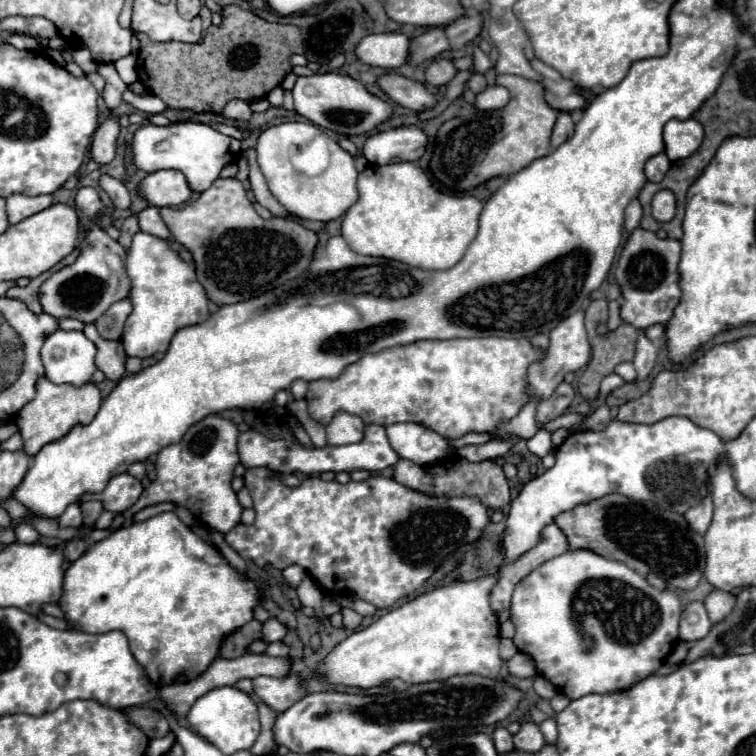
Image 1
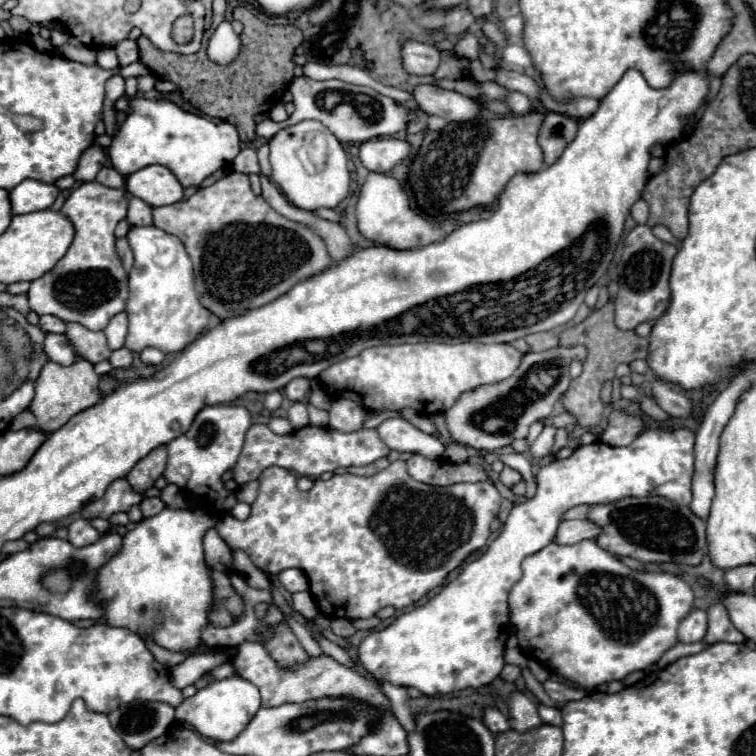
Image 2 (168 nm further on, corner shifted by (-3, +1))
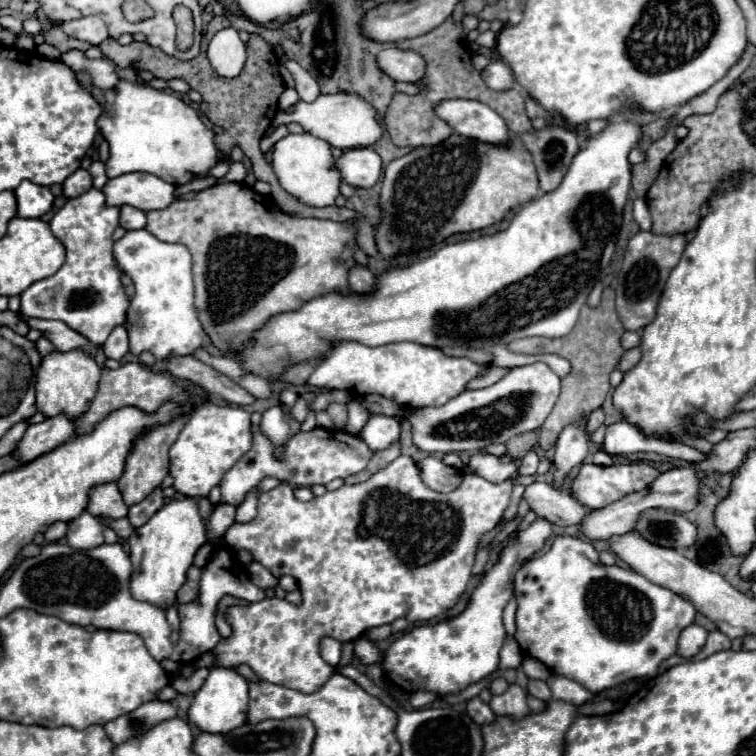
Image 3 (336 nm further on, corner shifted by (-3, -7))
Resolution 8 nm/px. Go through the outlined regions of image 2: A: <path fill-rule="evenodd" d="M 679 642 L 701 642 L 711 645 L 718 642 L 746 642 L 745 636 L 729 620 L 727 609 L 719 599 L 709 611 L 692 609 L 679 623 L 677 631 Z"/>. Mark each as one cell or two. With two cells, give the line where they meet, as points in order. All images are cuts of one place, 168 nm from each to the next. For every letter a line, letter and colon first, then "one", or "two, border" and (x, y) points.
A: two, border (707, 611), (707, 629), (702, 640)

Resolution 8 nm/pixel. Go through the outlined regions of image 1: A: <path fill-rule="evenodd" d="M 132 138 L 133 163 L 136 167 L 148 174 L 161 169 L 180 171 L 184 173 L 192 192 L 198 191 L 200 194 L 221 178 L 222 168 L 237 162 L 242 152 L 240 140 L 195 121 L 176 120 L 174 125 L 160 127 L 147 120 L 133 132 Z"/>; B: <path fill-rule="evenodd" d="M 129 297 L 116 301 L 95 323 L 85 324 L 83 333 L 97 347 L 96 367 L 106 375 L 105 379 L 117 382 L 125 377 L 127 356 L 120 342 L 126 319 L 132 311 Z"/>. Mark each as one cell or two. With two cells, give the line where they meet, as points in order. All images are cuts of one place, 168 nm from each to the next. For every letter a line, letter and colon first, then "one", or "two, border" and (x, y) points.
A: one
B: two, border (95, 323), (95, 329), (101, 336), (118, 340)

